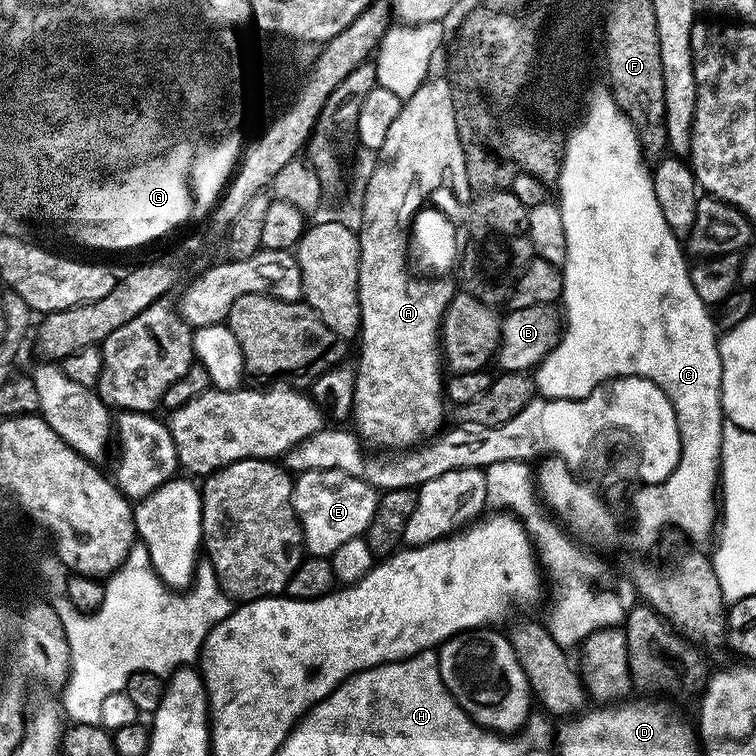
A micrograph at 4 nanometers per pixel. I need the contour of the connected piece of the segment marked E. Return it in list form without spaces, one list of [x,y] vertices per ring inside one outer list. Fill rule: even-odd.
[[[336,468],[299,473],[292,485],[292,505],[300,519],[300,531],[304,534],[303,547],[311,555],[331,557],[342,542],[364,536],[374,518],[377,499],[377,489],[371,484]]]

